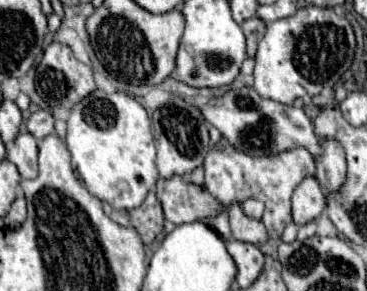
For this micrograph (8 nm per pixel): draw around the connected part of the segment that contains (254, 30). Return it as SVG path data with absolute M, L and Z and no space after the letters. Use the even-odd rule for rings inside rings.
M253 16L253 18L245 20L245 22L241 24L241 28L243 28L245 38L247 38L247 56L253 58L255 52L257 52L257 44L259 44L259 40L261 40L263 34L265 34L265 22L261 22L261 18Z

